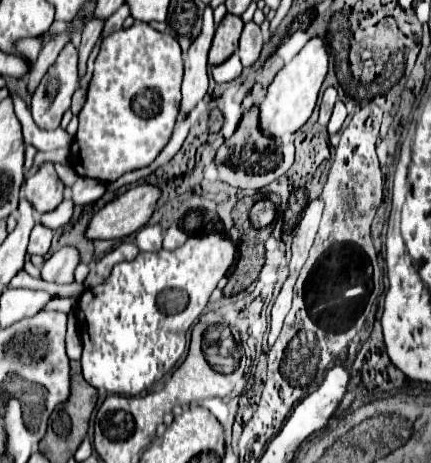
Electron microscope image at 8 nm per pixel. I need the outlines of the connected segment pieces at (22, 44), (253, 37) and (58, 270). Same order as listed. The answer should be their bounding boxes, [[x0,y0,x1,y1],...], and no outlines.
[[16,39,42,63],[238,21,264,67],[42,245,80,283]]

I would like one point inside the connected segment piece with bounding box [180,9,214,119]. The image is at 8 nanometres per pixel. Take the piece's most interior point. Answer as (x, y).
(195, 80)

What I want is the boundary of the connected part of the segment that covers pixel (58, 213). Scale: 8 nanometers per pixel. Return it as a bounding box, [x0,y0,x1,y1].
[40,197,74,229]

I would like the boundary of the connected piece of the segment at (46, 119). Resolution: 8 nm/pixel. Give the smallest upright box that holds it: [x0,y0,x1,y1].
[32,49,78,129]

